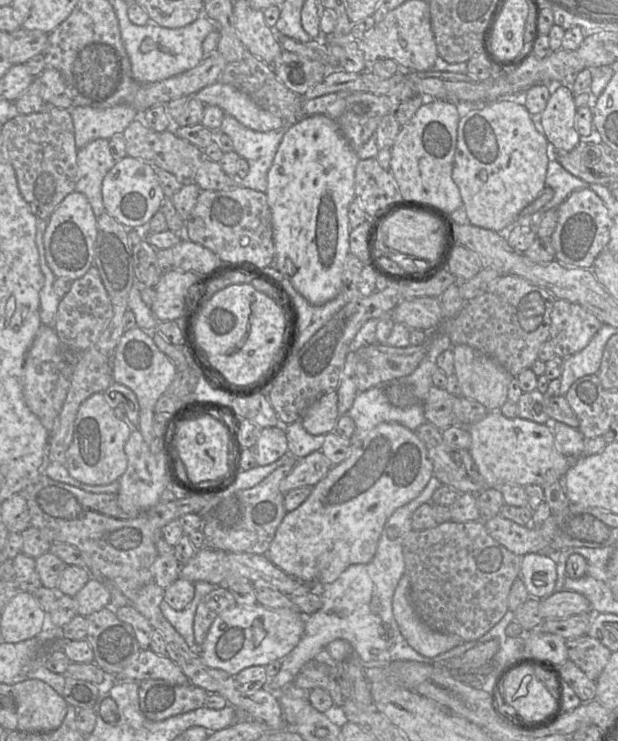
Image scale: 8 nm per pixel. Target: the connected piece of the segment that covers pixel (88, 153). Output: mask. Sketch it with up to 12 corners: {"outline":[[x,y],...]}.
{"outline":[[109,139],[77,151],[75,191],[98,218],[102,182],[114,166]]}

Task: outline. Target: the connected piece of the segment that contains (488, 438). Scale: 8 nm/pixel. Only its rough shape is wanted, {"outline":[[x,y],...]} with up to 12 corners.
{"outline":[[490,411],[468,429],[487,488],[562,479],[552,431]]}

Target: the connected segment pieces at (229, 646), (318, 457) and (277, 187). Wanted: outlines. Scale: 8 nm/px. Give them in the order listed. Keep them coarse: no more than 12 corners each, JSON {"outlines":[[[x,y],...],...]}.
{"outlines":[[[236,604],[199,653],[232,676],[282,660],[304,634],[296,608]],[[323,452],[298,459],[281,481],[285,495],[315,486],[332,464]],[[337,121],[289,127],[267,174],[278,270],[342,290],[358,162]]]}

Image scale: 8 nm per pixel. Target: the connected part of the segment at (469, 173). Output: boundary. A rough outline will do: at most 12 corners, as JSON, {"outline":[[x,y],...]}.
{"outline":[[521,98],[470,107],[452,179],[500,235],[546,187],[552,151]]}

